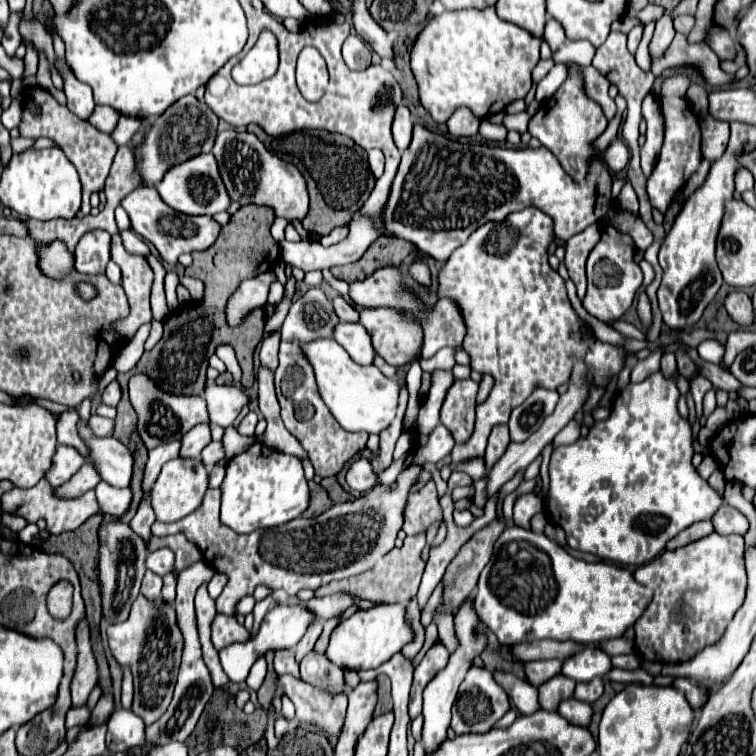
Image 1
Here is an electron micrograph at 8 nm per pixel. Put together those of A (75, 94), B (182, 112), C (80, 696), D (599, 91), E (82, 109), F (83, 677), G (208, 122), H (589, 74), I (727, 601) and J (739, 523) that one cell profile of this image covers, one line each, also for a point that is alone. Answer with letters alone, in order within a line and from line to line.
A E
B G
C F
D H
I
J

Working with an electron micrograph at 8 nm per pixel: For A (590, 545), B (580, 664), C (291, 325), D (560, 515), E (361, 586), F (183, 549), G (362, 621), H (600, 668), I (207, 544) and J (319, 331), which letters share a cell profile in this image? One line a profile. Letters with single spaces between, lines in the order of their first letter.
A D
B H
C J
E
F
G
I

